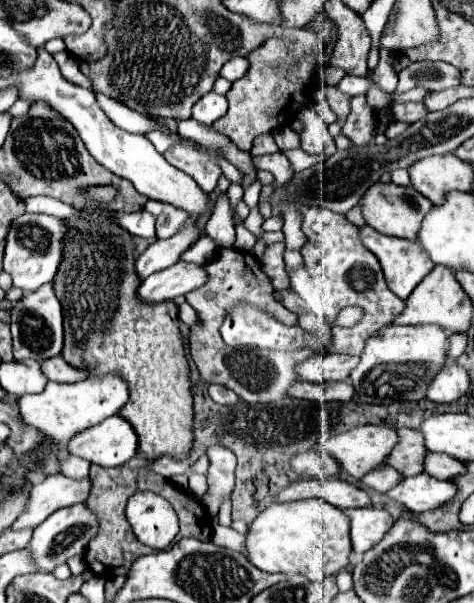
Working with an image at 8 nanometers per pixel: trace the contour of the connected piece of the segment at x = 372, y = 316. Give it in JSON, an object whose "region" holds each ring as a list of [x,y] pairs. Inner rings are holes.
{"region":[[[303,207],[303,233],[307,243],[301,247],[301,255],[310,275],[309,284],[298,284],[298,295],[309,302],[309,308],[298,314],[298,323],[309,323],[317,317],[325,317],[331,325],[331,343],[327,353],[359,355],[365,341],[377,331],[377,327],[393,321],[405,307],[405,301],[389,291],[379,259],[363,247],[357,235],[357,227],[349,225],[345,215],[337,215],[323,207]],[[317,291],[317,295],[315,295]],[[305,296],[305,298],[304,298]],[[357,305],[363,309],[363,317],[353,327],[335,325],[337,313],[345,307]]]}

